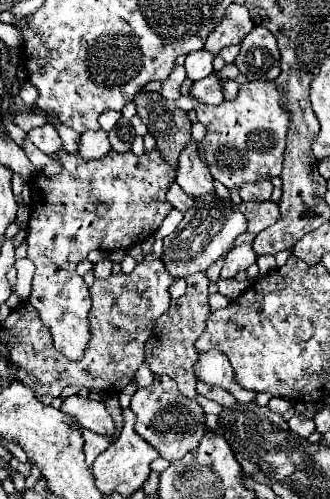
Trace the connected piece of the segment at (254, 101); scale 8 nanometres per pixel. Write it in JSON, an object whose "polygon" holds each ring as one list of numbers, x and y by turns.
{"polygon":[[253,80,243,82,239,86,239,96,233,102,221,102,217,106,199,106,195,108,197,120,207,128,207,136,199,142,201,158,207,162,211,176,225,184,227,188,237,188,243,182,257,182,257,180,271,180,273,176,281,174,283,156,287,148,287,132,289,132,289,110,281,106,285,98,277,92,275,82,269,80]]}

